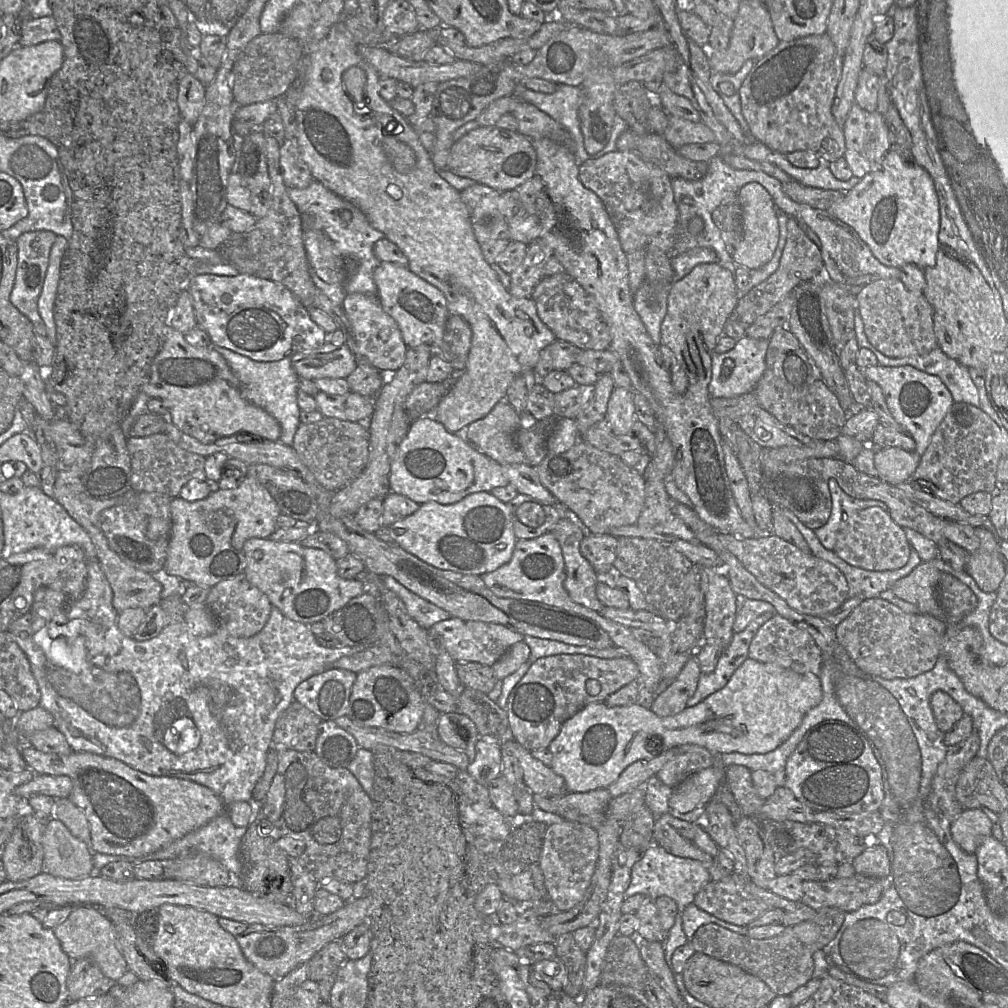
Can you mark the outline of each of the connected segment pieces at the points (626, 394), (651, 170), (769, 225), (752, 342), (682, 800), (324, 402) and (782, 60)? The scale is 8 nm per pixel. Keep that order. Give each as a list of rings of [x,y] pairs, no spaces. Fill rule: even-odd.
[[[615,387],[608,402],[606,420],[616,435],[630,432],[635,421],[634,392],[621,387]]]
[[[615,150],[580,164],[579,180],[602,201],[626,255],[646,249],[654,236],[671,236],[675,242],[679,212],[671,178],[658,167],[644,162],[633,153]]]
[[[748,183],[737,191],[737,197],[742,209],[743,235],[732,252],[737,266],[744,266],[748,270],[755,270],[770,261],[777,247],[779,238],[776,207],[772,196],[759,183]]]
[[[743,334],[732,350],[723,354],[713,353],[709,396],[729,398],[752,393],[765,371],[768,345],[769,339],[754,339]],[[726,359],[735,363],[728,377],[722,374]]]
[[[714,764],[713,767],[689,776],[673,789],[669,807],[680,813],[688,813],[696,807],[706,807],[721,783],[724,783],[723,768]]]
[[[318,391],[313,396],[323,417],[367,423],[374,411],[374,398],[349,391],[343,395],[330,395]]]
[[[826,33],[779,42],[772,51],[755,60],[750,73],[737,92],[747,131],[752,139],[772,151],[785,155],[799,150],[811,151],[825,163],[843,158],[845,153],[843,126],[837,124],[831,111],[842,67],[843,56],[837,52]]]

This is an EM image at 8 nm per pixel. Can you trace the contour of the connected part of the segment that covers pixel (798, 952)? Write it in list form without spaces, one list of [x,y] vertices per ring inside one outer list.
[[[823,907],[816,910],[814,918],[786,926],[779,935],[766,939],[751,938],[709,923],[700,926],[689,942],[695,952],[733,964],[758,977],[776,995],[790,995],[813,978],[813,954],[823,950],[833,940],[844,922],[845,915],[846,912],[836,907]]]

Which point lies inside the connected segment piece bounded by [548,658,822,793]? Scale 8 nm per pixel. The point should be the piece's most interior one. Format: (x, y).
(762, 704)

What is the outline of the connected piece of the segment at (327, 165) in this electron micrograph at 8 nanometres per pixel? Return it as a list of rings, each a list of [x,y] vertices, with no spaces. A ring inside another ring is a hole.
[[[342,20],[333,25],[329,33],[318,44],[318,48],[309,55],[304,55],[299,60],[299,74],[295,81],[291,84],[288,91],[283,96],[289,101],[293,107],[296,116],[296,135],[299,152],[304,162],[307,164],[314,181],[321,183],[325,188],[336,194],[337,196],[349,201],[358,207],[367,217],[369,223],[373,228],[383,233],[384,238],[394,243],[401,252],[407,257],[407,268],[420,279],[437,288],[445,297],[449,315],[457,315],[462,317],[470,326],[472,331],[471,348],[468,354],[466,367],[462,372],[454,375],[453,380],[449,384],[446,395],[442,398],[436,409],[433,411],[433,418],[440,422],[448,432],[456,433],[461,429],[468,427],[470,424],[486,417],[493,408],[501,401],[506,401],[508,389],[515,378],[529,370],[534,370],[540,353],[550,344],[556,341],[553,332],[540,320],[537,315],[536,306],[531,298],[515,298],[509,294],[502,284],[497,279],[492,267],[484,260],[481,249],[474,236],[471,222],[470,211],[460,197],[460,192],[451,187],[444,179],[442,179],[437,169],[434,167],[430,153],[421,144],[414,127],[408,122],[407,118],[394,110],[390,104],[385,101],[379,94],[380,75],[378,72],[368,64],[362,56],[358,53],[358,44],[353,40],[351,34],[346,30]],[[352,66],[362,68],[367,77],[364,94],[361,96],[361,101],[354,101],[346,92],[342,75]],[[392,136],[399,141],[407,144],[416,155],[416,164],[414,168],[407,174],[400,174],[394,170],[390,164],[382,147],[382,141],[385,137]]]

